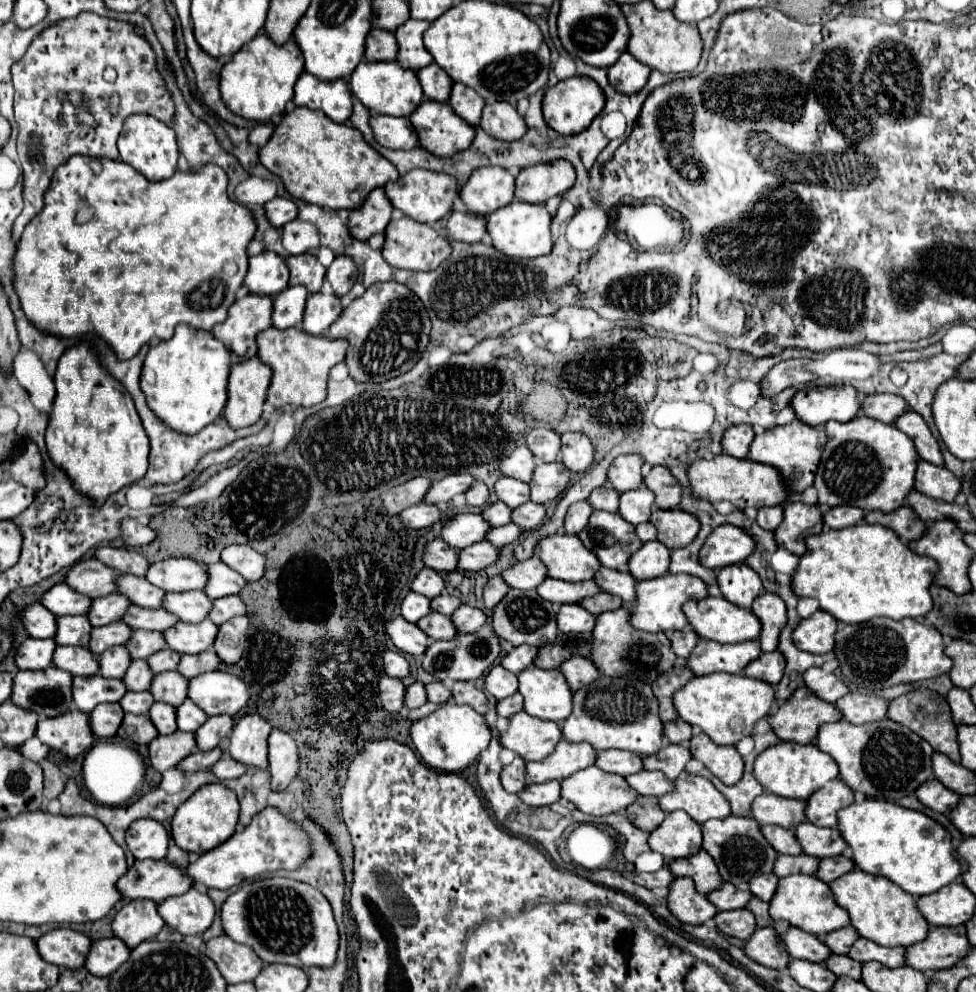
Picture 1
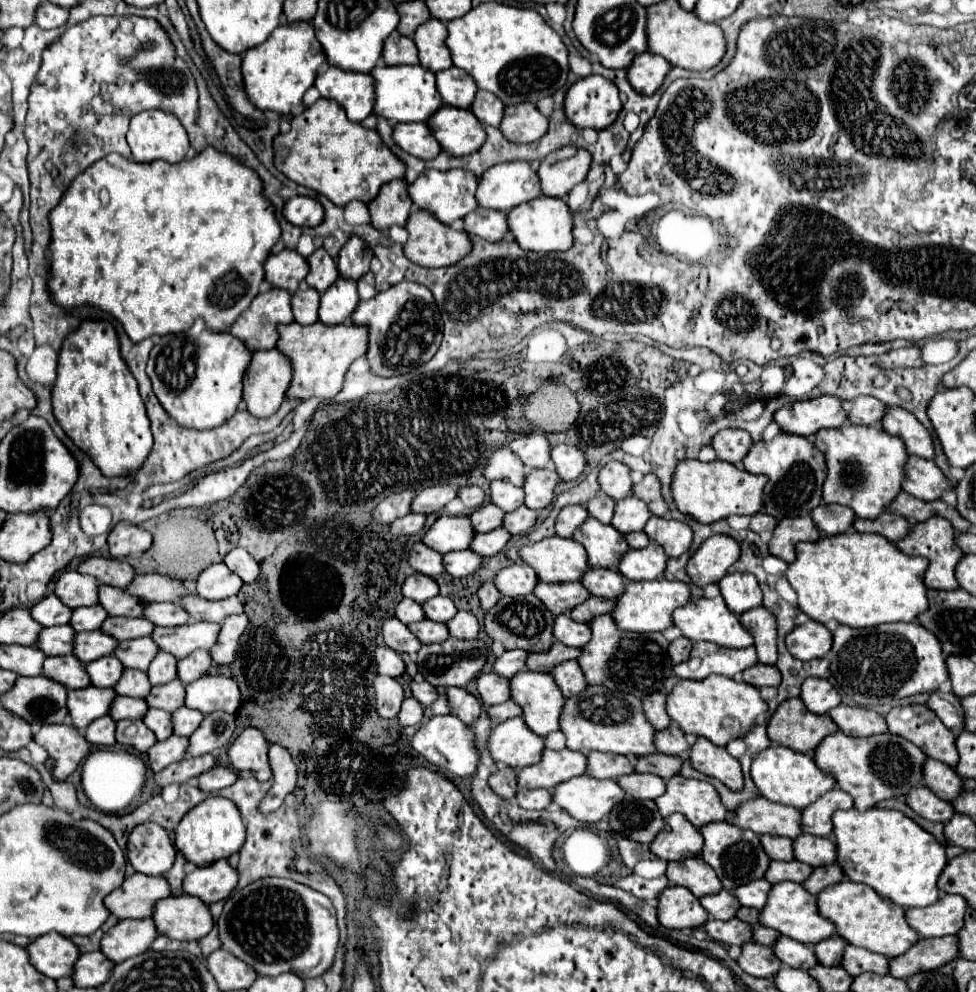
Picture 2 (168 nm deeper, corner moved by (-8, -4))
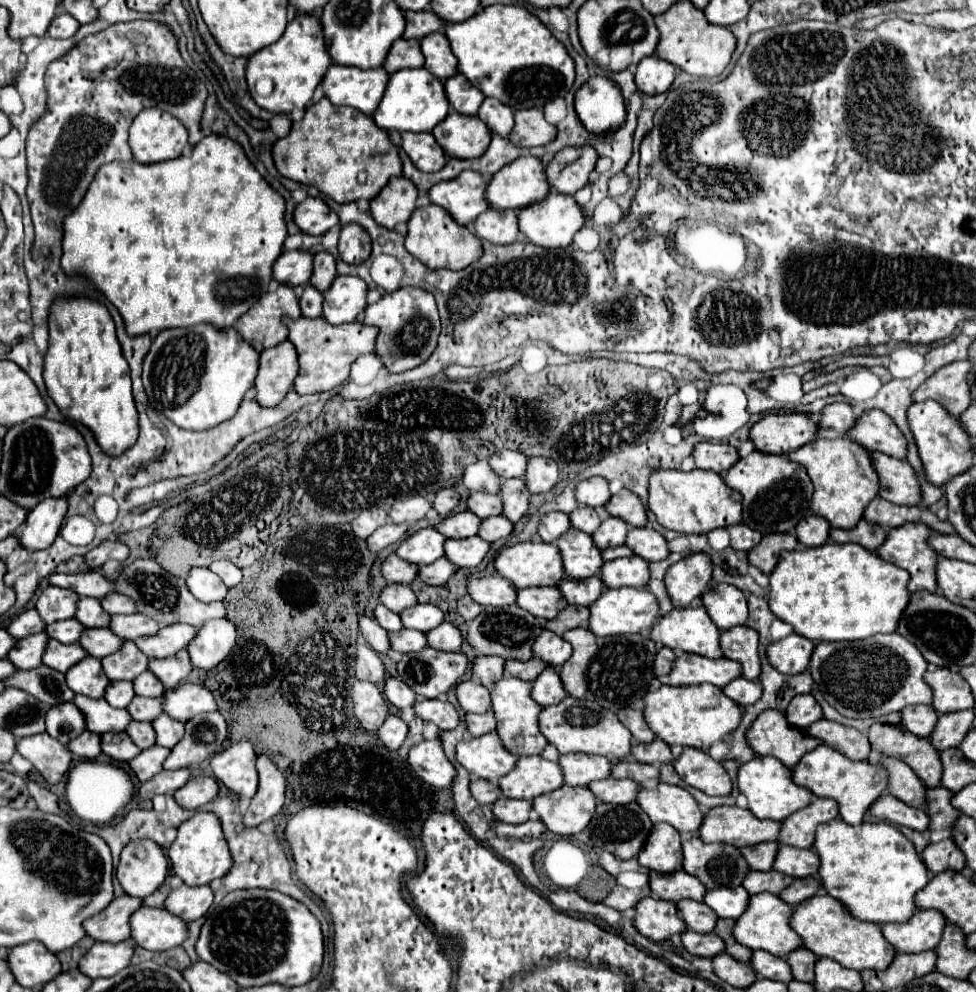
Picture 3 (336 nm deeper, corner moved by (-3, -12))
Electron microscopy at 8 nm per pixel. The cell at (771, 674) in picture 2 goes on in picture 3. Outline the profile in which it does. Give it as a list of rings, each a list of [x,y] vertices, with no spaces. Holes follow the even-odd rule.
[[[737,677],[729,685],[725,685],[721,691],[731,701],[739,703],[739,707],[747,707],[747,705],[755,703],[755,699],[759,699],[759,695],[761,695],[761,687],[759,687],[757,681],[747,681],[747,679],[741,679],[741,677]]]

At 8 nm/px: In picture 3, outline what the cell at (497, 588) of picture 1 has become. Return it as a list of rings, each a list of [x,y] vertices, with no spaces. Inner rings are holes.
[[[467,595],[457,601],[457,613],[459,613],[467,623],[473,621],[481,611],[483,611],[483,605],[475,603],[473,599],[467,599]]]

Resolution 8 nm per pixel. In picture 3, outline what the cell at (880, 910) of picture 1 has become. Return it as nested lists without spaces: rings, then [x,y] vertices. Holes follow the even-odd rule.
[[[819,893],[815,897],[799,903],[793,909],[789,925],[801,937],[801,943],[805,949],[809,949],[817,957],[829,957],[829,959],[837,961],[845,969],[883,971],[885,967],[889,967],[889,963],[895,957],[895,949],[883,939],[879,925],[853,919],[851,915],[847,915],[845,907],[839,905],[839,901],[831,899],[825,893]]]

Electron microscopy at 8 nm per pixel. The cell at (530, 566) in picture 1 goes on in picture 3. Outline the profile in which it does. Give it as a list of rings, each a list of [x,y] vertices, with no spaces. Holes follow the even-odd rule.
[[[497,573],[487,577],[471,577],[467,581],[467,593],[475,603],[483,607],[507,607],[515,603],[517,597],[517,589],[513,587],[513,583]]]

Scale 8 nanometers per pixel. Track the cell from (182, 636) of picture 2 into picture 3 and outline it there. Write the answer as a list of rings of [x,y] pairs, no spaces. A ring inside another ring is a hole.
[[[167,625],[161,627],[155,635],[151,637],[139,637],[135,639],[135,645],[151,659],[163,659],[163,657],[171,657],[177,651],[185,649],[187,643],[195,637],[195,627],[191,625]]]

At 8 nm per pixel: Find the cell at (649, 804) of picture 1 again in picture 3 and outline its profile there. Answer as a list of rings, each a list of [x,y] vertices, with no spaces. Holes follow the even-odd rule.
[[[599,803],[587,829],[589,829],[591,841],[595,847],[605,849],[619,859],[633,859],[639,853],[639,849],[643,847],[647,835],[651,833],[651,827],[653,827],[651,819],[647,817],[647,813],[637,803],[629,803],[629,805]]]

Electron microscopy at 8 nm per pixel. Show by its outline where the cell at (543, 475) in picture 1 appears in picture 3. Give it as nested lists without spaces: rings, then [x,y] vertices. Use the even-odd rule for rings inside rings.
[[[505,479],[499,497],[503,501],[503,517],[511,519],[513,523],[527,513],[531,493],[525,489],[523,479]]]

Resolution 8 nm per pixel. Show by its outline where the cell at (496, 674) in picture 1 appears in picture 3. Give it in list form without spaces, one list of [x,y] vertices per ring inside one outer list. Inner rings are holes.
[[[475,681],[459,683],[455,689],[455,697],[465,713],[487,713],[491,709],[489,689]]]

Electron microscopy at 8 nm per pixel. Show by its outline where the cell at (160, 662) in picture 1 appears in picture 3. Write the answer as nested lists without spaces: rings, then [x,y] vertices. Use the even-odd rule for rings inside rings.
[[[151,671],[137,675],[133,679],[133,689],[135,689],[135,695],[141,695],[141,697],[161,697],[165,691],[163,683],[159,683],[159,679],[151,675]]]

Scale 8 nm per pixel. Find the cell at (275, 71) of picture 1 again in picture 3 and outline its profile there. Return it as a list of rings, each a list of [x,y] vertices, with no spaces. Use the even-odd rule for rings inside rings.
[[[299,13],[293,21],[287,23],[287,29],[279,41],[257,51],[249,57],[247,63],[247,85],[255,103],[271,113],[291,113],[295,107],[305,109],[313,97],[315,87],[325,77],[331,67],[331,55],[327,55],[327,45],[323,43],[323,27],[317,15]],[[267,77],[273,81],[271,95],[263,97],[257,93],[257,79]]]

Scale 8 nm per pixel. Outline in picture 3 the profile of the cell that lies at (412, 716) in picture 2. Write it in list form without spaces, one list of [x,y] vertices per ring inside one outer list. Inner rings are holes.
[[[389,715],[387,719],[385,719],[385,723],[377,729],[377,735],[379,735],[379,741],[389,749],[389,751],[397,751],[401,745],[403,745],[403,741],[405,741],[405,737],[407,737],[407,731],[409,731],[409,727],[407,727],[407,723],[403,723],[399,717],[395,717],[395,715]]]

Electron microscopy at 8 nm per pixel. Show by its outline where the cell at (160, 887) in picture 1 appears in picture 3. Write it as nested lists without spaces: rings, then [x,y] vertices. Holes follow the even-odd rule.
[[[121,895],[113,899],[113,903],[109,903],[105,911],[101,911],[99,915],[83,923],[87,937],[91,937],[97,943],[125,941],[131,935],[129,917],[139,905],[141,905],[141,899],[135,899],[129,895]]]

